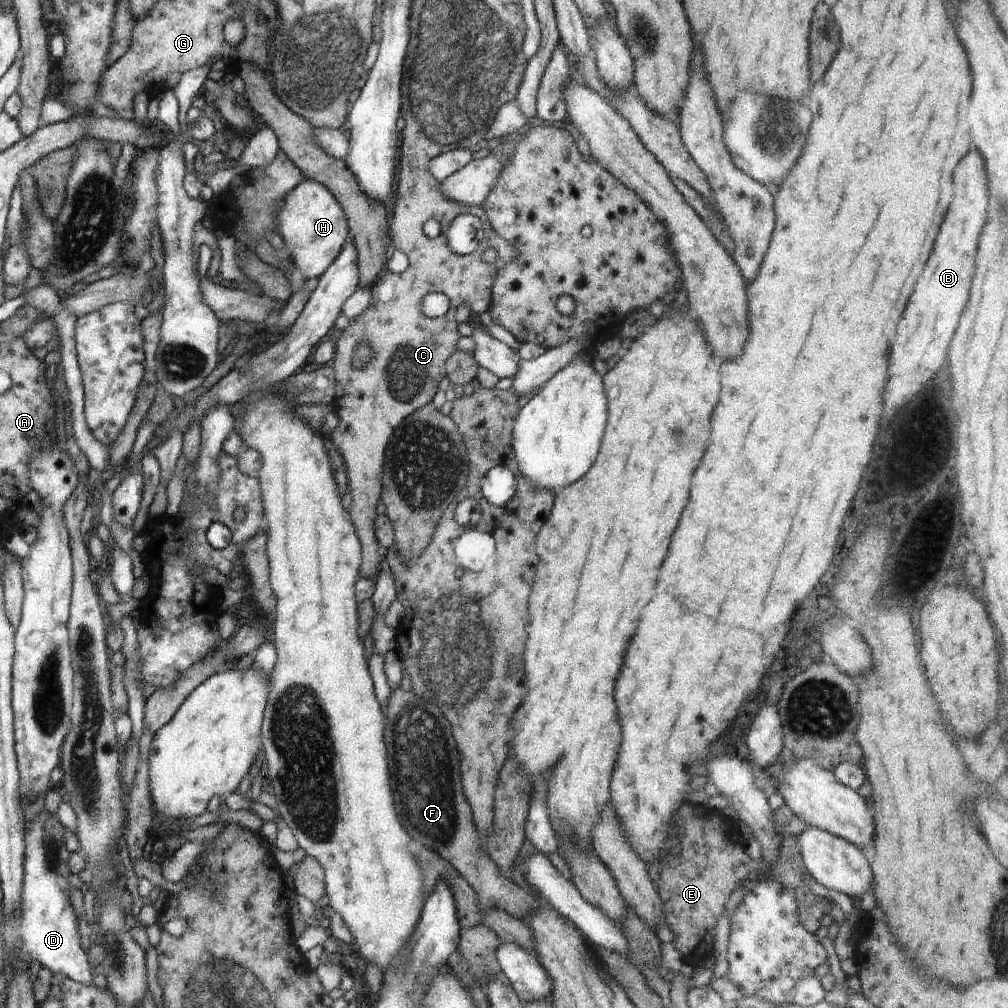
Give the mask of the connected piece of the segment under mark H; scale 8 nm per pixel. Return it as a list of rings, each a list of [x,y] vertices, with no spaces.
[[[305,178],[292,192],[280,202],[276,212],[276,230],[284,240],[281,253],[294,264],[294,268],[308,280],[320,279],[320,276],[336,261],[350,235],[348,220],[338,198],[328,186]]]

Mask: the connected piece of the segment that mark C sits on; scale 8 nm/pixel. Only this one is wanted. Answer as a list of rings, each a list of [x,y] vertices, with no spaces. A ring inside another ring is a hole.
[[[400,174],[397,200],[393,218],[389,223],[391,246],[405,253],[410,261],[404,272],[396,274],[384,270],[372,286],[372,298],[368,307],[356,318],[350,319],[348,327],[335,341],[335,354],[330,363],[334,370],[336,398],[334,407],[339,419],[337,429],[328,438],[338,446],[344,458],[348,487],[353,503],[349,509],[352,524],[356,528],[361,545],[360,575],[375,579],[386,563],[383,551],[374,534],[376,508],[382,495],[382,480],[386,448],[394,430],[412,412],[431,404],[439,383],[447,374],[445,363],[457,350],[459,333],[455,313],[460,304],[466,304],[474,313],[489,311],[492,288],[496,276],[512,258],[516,250],[500,238],[492,229],[481,206],[464,206],[444,198],[441,188],[436,190],[410,190],[410,178]],[[460,214],[476,216],[483,225],[483,238],[474,252],[468,255],[455,254],[447,247],[444,235],[450,224]],[[433,218],[441,226],[441,236],[429,238],[423,232],[425,222]],[[487,248],[496,250],[496,260],[485,262],[482,254]],[[426,294],[444,294],[450,308],[444,316],[430,318],[421,314],[420,300]],[[367,342],[373,350],[370,361],[354,368],[353,354],[359,344]]]

